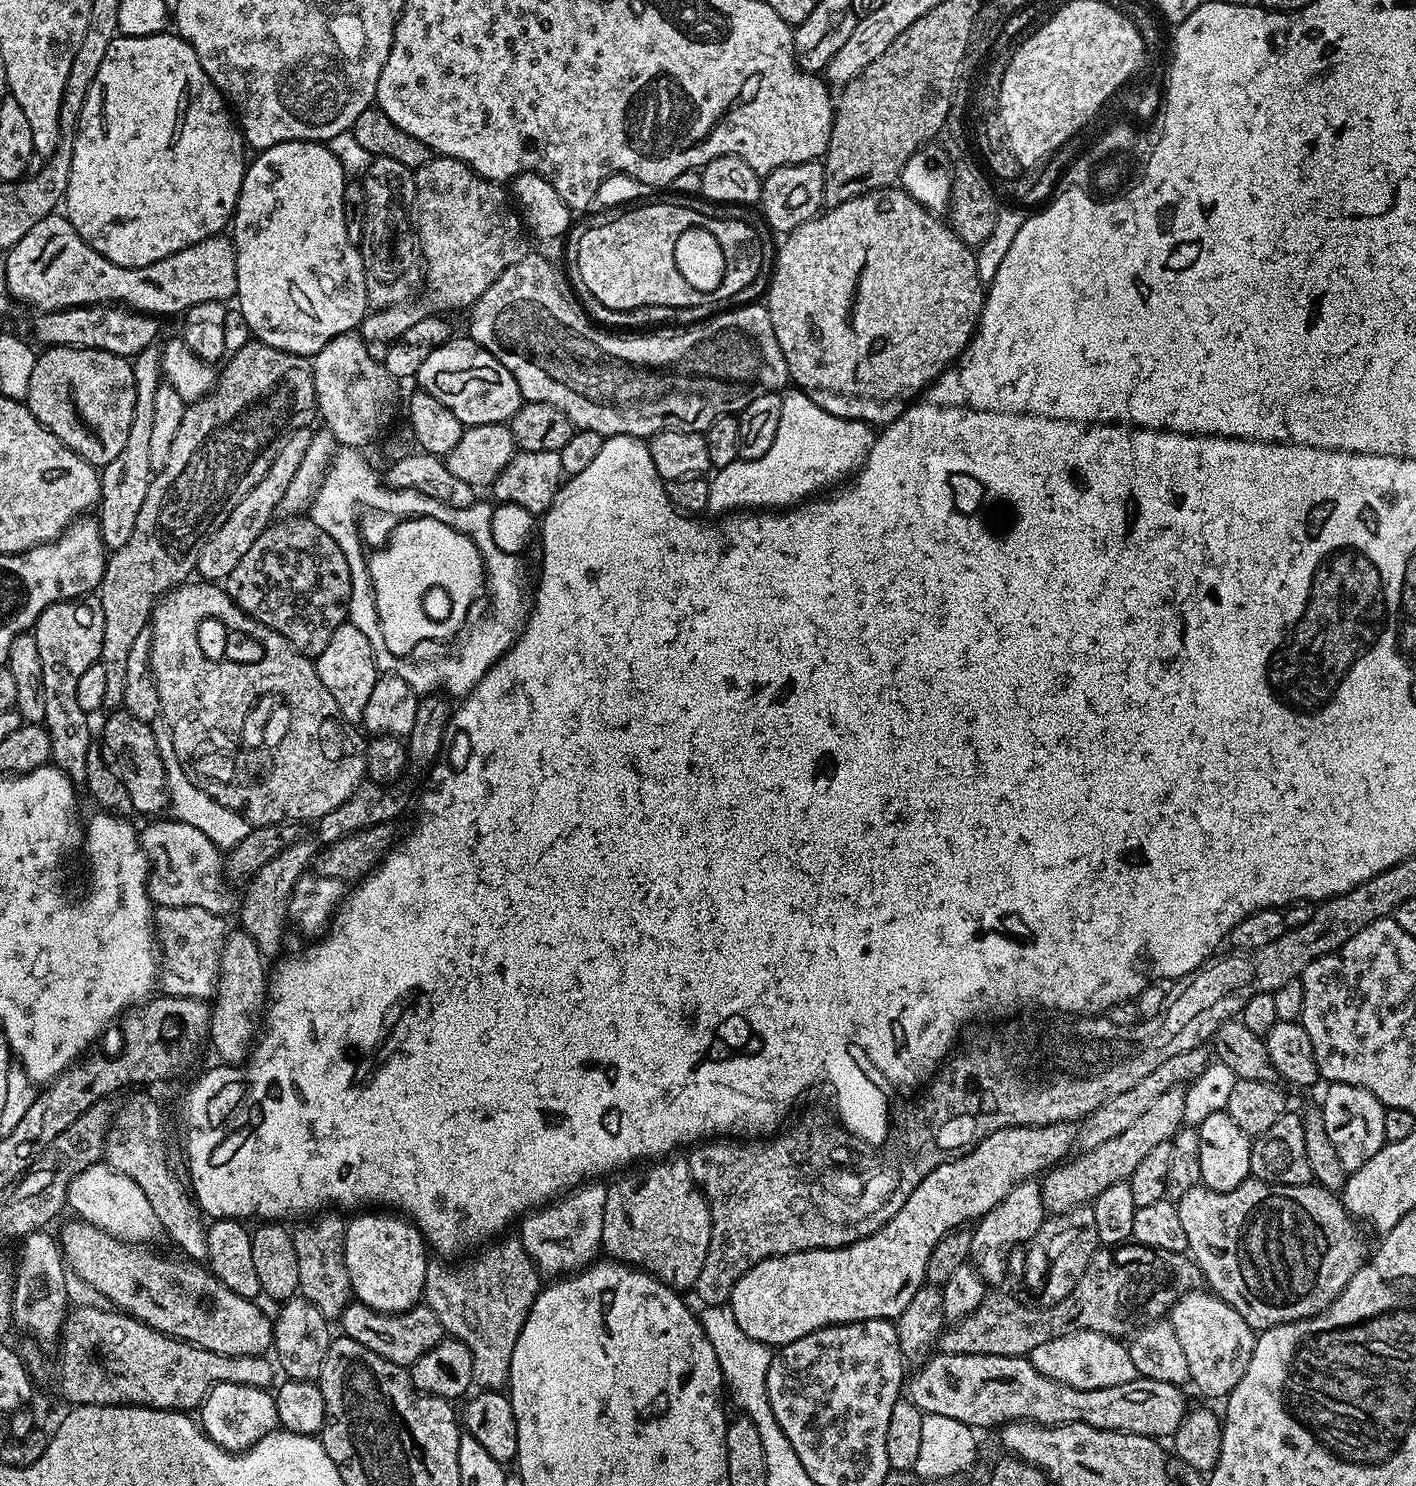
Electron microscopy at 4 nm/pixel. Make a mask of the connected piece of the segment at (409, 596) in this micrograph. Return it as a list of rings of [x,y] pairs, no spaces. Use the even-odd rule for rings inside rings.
[[[356,496],[356,502],[350,502],[350,506],[358,508],[350,518],[346,518],[346,522],[350,522],[352,528],[342,530],[340,534],[344,538],[354,536],[356,538],[356,546],[360,546],[368,554],[368,556],[360,558],[360,566],[370,566],[372,568],[372,572],[370,572],[370,578],[372,578],[372,600],[376,600],[378,626],[384,624],[384,634],[386,634],[388,646],[392,650],[404,652],[410,646],[414,646],[416,640],[435,642],[444,648],[452,648],[452,640],[454,640],[454,646],[458,646],[461,641],[457,637],[465,631],[468,611],[471,610],[472,604],[478,603],[481,596],[482,610],[494,610],[496,608],[494,606],[496,604],[494,590],[490,590],[490,585],[488,585],[488,565],[480,556],[480,544],[474,542],[474,538],[470,538],[466,534],[454,534],[454,524],[444,522],[438,516],[424,514],[424,512],[386,514],[388,522],[392,522],[390,528],[386,530],[386,534],[384,534],[384,538],[380,542],[370,542],[368,536],[364,534],[364,516],[368,512],[380,512],[380,506],[376,510],[376,508],[372,508],[372,504],[362,502],[358,496]],[[428,586],[446,586],[446,590],[450,590],[450,600],[452,600],[452,604],[456,604],[456,609],[451,614],[456,620],[456,624],[450,624],[450,626],[456,626],[456,628],[436,628],[424,618],[425,614],[422,614],[422,608],[420,608],[420,594]]]

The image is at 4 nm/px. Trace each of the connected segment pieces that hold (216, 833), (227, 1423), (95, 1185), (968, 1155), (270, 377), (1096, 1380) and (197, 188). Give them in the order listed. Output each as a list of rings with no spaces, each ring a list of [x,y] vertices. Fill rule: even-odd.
[[[163,719],[153,720],[151,725],[154,738],[158,742],[158,754],[162,754],[162,762],[168,779],[168,803],[171,815],[175,819],[194,826],[194,830],[202,830],[202,834],[206,834],[206,838],[210,838],[210,842],[214,842],[216,848],[227,850],[238,846],[238,842],[242,842],[242,838],[246,838],[248,833],[250,827],[248,820],[234,810],[222,806],[222,802],[214,802],[210,794],[198,790],[198,786],[194,786],[194,782],[186,778],[178,762],[178,754],[174,754],[174,738],[170,726],[165,724]]]
[[[234,1382],[214,1386],[198,1409],[200,1427],[227,1452],[244,1452],[247,1448],[252,1448],[262,1442],[262,1438],[277,1431],[279,1422],[276,1398],[268,1388],[242,1386]]]
[[[101,1162],[82,1170],[70,1182],[68,1187],[67,1207],[73,1208],[75,1215],[95,1228],[101,1228],[106,1234],[117,1236],[127,1244],[151,1245],[152,1240],[162,1236],[162,1229],[158,1222],[158,1214],[150,1206],[146,1194],[131,1180],[118,1170],[114,1170],[106,1162]]]
[[[1071,1123],[994,1130],[994,1134],[976,1141],[963,1154],[937,1163],[936,1168],[918,1182],[914,1194],[906,1198],[902,1208],[892,1212],[890,1222],[883,1224],[874,1234],[856,1240],[847,1248],[811,1248],[809,1252],[771,1256],[746,1270],[732,1291],[730,1307],[734,1319],[745,1334],[750,1334],[750,1338],[769,1346],[789,1344],[831,1324],[849,1324],[855,1320],[895,1321],[902,1310],[906,1310],[917,1290],[925,1287],[926,1262],[930,1262],[930,1250],[938,1246],[940,1239],[953,1228],[963,1228],[979,1221],[980,1217],[994,1210],[1006,1194],[1010,1194],[1015,1184],[1037,1177],[1061,1163],[1073,1151],[1072,1144],[1074,1148],[1077,1136],[1077,1129]]]
[[[252,338],[249,339],[246,346],[242,346],[242,350],[231,353],[223,361],[222,367],[219,369],[218,379],[212,391],[198,402],[185,407],[182,414],[182,426],[178,426],[178,434],[174,434],[174,443],[170,446],[170,458],[166,458],[166,466],[162,466],[153,475],[152,485],[146,490],[146,499],[142,502],[142,510],[138,514],[134,530],[130,533],[126,546],[122,546],[118,551],[111,553],[107,557],[104,566],[98,595],[100,605],[102,606],[102,614],[106,618],[106,630],[102,634],[102,654],[100,655],[99,664],[106,666],[105,697],[103,700],[105,707],[110,710],[117,709],[124,703],[126,662],[130,658],[130,650],[134,646],[134,638],[138,638],[138,634],[142,634],[149,627],[152,619],[152,609],[155,608],[157,600],[172,591],[173,588],[179,588],[181,584],[185,583],[195,573],[196,563],[206,546],[208,537],[214,535],[224,525],[226,518],[230,518],[234,506],[238,506],[238,502],[242,502],[242,498],[246,498],[246,494],[250,494],[250,490],[254,490],[254,486],[258,486],[258,482],[262,482],[262,478],[266,478],[266,470],[270,470],[270,462],[274,462],[274,458],[278,458],[278,450],[282,450],[282,446],[288,441],[290,434],[294,434],[294,430],[302,430],[309,427],[313,423],[311,420],[315,421],[318,416],[316,391],[314,390],[314,374],[312,373],[312,361],[309,357],[290,354],[282,350],[274,350],[274,346],[266,346],[261,340]]]
[[[1071,1332],[1050,1342],[1042,1342],[1042,1346],[1034,1346],[1030,1359],[1039,1372],[1046,1374],[1046,1378],[1054,1378],[1078,1390],[1122,1386],[1122,1382],[1137,1379],[1136,1367],[1134,1362],[1130,1362],[1127,1347],[1117,1337],[1103,1336],[1101,1332]]]
[[[167,31],[153,36],[121,36],[110,45],[106,52],[105,62],[98,69],[93,84],[89,88],[85,105],[82,106],[76,137],[73,144],[73,162],[70,168],[69,185],[66,186],[62,204],[66,209],[69,222],[78,230],[78,234],[98,254],[110,258],[118,266],[150,266],[162,258],[170,258],[170,254],[178,254],[178,250],[186,250],[186,246],[194,246],[211,236],[221,235],[229,227],[233,212],[236,211],[238,194],[242,190],[242,178],[246,167],[246,145],[244,137],[230,111],[229,105],[214,86],[214,82],[202,70],[202,62],[198,62],[198,54],[178,35],[168,36]]]

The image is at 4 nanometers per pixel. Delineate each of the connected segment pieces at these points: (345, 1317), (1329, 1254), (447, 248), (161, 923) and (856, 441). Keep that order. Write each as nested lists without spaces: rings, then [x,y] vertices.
[[[353,1302],[344,1307],[338,1324],[344,1327],[341,1328],[343,1335],[354,1338],[354,1342],[362,1342],[366,1350],[374,1350],[374,1354],[405,1366],[418,1362],[422,1354],[438,1346],[446,1336],[442,1322],[438,1322],[438,1314],[427,1306],[417,1306],[405,1312],[379,1312],[365,1304]]]
[[[1249,1178],[1229,1192],[1215,1192],[1203,1186],[1186,1190],[1175,1205],[1182,1230],[1186,1230],[1188,1252],[1200,1267],[1207,1287],[1238,1310],[1254,1330],[1317,1316],[1342,1294],[1370,1252],[1360,1237],[1357,1221],[1344,1208],[1343,1199],[1315,1182],[1286,1186]]]
[[[433,155],[431,160],[426,161],[421,168],[415,169],[416,177],[416,202],[414,205],[414,227],[420,245],[420,255],[424,266],[424,278],[422,281],[422,296],[424,292],[424,304],[417,302],[405,302],[395,304],[389,308],[377,308],[369,311],[361,320],[359,326],[360,337],[366,342],[370,354],[375,360],[383,361],[386,350],[414,322],[426,318],[429,314],[441,313],[442,308],[464,308],[471,309],[476,303],[476,299],[514,262],[518,262],[523,256],[529,255],[530,248],[524,241],[526,237],[522,221],[513,205],[510,203],[510,196],[504,192],[499,183],[494,180],[482,178],[473,170],[469,164],[463,164],[460,160],[455,160],[449,156]]]
[[[202,906],[155,909],[154,927],[162,953],[158,984],[163,995],[207,1001],[215,993],[220,976],[220,955],[230,932],[224,923],[225,917],[210,914],[210,910],[202,910]]]
[[[792,390],[784,396],[778,434],[770,450],[762,458],[738,458],[730,466],[715,469],[707,511],[731,514],[737,510],[787,510],[839,485],[843,476],[851,477],[867,458],[876,438],[873,425],[826,414],[806,393]]]

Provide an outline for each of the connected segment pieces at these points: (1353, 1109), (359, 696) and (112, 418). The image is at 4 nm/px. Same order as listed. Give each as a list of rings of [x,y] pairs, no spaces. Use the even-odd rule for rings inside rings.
[[[1328,1084],[1325,1087],[1324,1121],[1326,1122],[1326,1134],[1330,1142],[1334,1142],[1334,1151],[1338,1154],[1338,1162],[1342,1162],[1344,1171],[1351,1174],[1357,1172],[1378,1150],[1384,1147],[1384,1117],[1385,1106],[1370,1094],[1362,1086],[1350,1086],[1349,1084]]]
[[[345,622],[330,634],[330,642],[326,642],[326,650],[315,657],[316,673],[322,678],[322,686],[330,690],[334,702],[338,702],[338,710],[349,722],[356,722],[364,715],[364,707],[370,694],[374,691],[374,682],[378,675],[374,650],[370,646],[370,638],[358,630],[351,622]]]
[[[44,348],[37,355],[34,374],[30,374],[28,409],[70,450],[77,452],[87,464],[103,466],[114,462],[126,446],[130,426],[134,418],[134,374],[131,363],[125,357],[115,356],[97,348]]]

